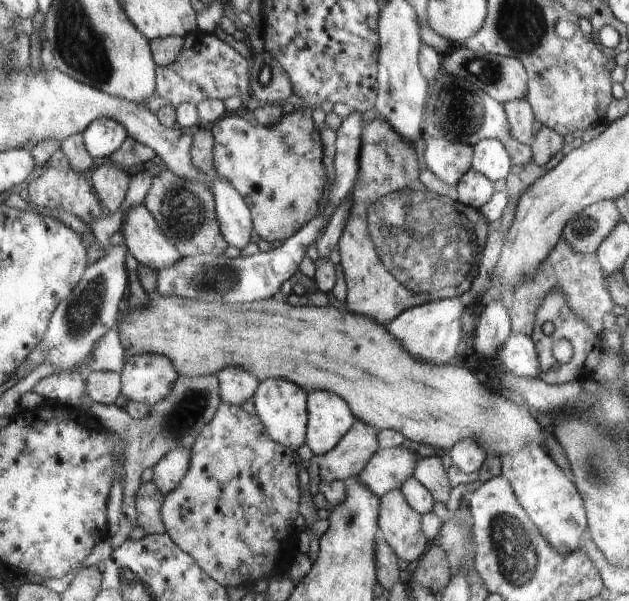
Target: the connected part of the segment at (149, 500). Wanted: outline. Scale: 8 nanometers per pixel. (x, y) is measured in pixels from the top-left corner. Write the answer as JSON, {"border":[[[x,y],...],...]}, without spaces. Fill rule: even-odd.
{"border":[[[143,482],[137,494],[139,512],[138,524],[148,535],[168,533],[167,523],[164,522],[163,508],[167,495],[160,487],[152,482]]]}

